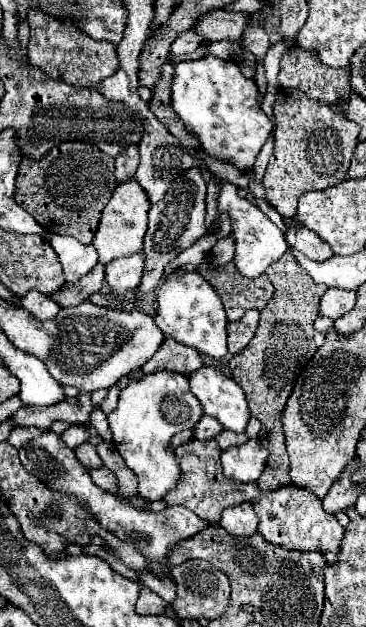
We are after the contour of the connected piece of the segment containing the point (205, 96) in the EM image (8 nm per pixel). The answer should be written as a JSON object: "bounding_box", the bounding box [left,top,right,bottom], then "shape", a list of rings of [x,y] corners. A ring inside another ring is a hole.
{"bounding_box":[172,55,272,171],"shape":[[[206,55],[198,61],[176,65],[172,83],[172,109],[180,115],[186,129],[196,133],[206,155],[230,161],[240,171],[254,165],[256,155],[272,133],[272,123],[262,111],[262,95],[254,79],[246,79],[234,61]]]}

